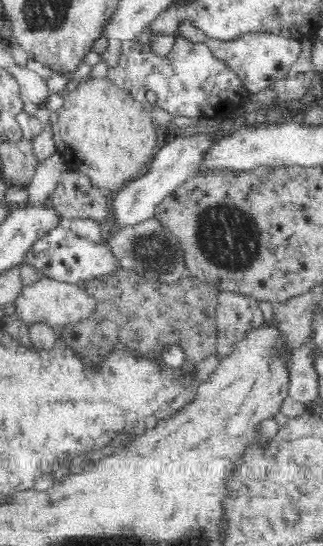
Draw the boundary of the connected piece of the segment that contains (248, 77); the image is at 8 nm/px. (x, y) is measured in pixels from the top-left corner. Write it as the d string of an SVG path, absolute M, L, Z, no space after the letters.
M190 19L178 23L175 37L181 37L192 44L206 45L212 51L212 55L217 55L238 73L249 93L264 91L268 87L273 87L275 81L286 78L303 51L302 39L289 39L273 32L245 34L236 41L217 43L215 39L206 36L204 30L196 27L195 22Z

